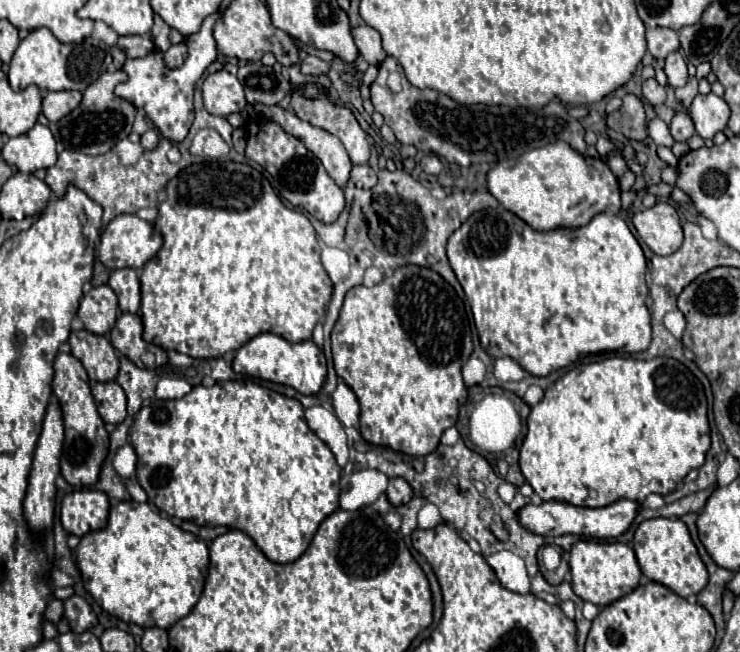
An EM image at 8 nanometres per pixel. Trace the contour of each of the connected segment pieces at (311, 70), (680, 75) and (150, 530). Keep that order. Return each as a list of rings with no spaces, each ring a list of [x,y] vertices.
[[[307,55],[303,61],[301,61],[301,73],[303,75],[323,75],[329,71],[329,65],[325,61],[321,61],[319,57],[313,57],[313,55]]]
[[[681,53],[667,55],[667,59],[665,59],[665,73],[667,73],[669,85],[673,85],[673,87],[683,87],[687,83],[687,79],[689,79],[687,63],[681,57]]]
[[[119,501],[113,505],[107,527],[81,537],[75,557],[85,589],[107,613],[119,617],[125,623],[161,629],[173,627],[195,607],[201,597],[209,567],[209,549],[201,537],[179,529],[169,519],[155,513],[147,503],[137,501]]]

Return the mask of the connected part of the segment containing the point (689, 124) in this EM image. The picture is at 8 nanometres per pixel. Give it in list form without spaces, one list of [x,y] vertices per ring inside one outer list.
[[[675,113],[669,123],[669,129],[675,141],[687,141],[691,135],[695,135],[695,127],[689,113]]]

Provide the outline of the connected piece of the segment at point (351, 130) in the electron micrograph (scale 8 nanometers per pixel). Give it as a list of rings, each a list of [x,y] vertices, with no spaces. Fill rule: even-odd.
[[[325,89],[323,95],[319,95],[319,99],[307,99],[303,91],[293,91],[291,107],[299,115],[299,119],[309,121],[311,125],[317,125],[341,139],[355,165],[363,165],[369,161],[371,145],[367,141],[367,133],[359,127],[349,107],[331,103],[331,99],[327,99]]]

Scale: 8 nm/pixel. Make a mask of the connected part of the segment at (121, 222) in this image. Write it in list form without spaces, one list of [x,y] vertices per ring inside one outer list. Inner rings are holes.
[[[117,215],[105,229],[105,233],[101,235],[101,245],[99,245],[99,259],[103,261],[103,265],[107,269],[121,269],[121,267],[133,267],[139,269],[143,267],[151,257],[155,257],[155,253],[161,249],[163,239],[159,235],[159,231],[153,227],[153,223],[139,219],[137,215]]]

